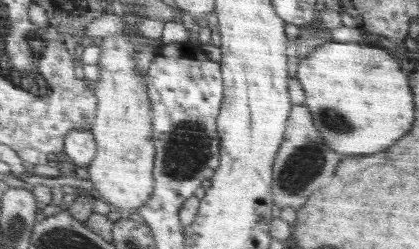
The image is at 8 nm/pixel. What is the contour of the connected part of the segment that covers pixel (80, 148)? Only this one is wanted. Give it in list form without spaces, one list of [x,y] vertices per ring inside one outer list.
[[[73,129],[65,137],[64,158],[72,160],[78,172],[84,174],[97,152],[97,145],[91,130]]]

